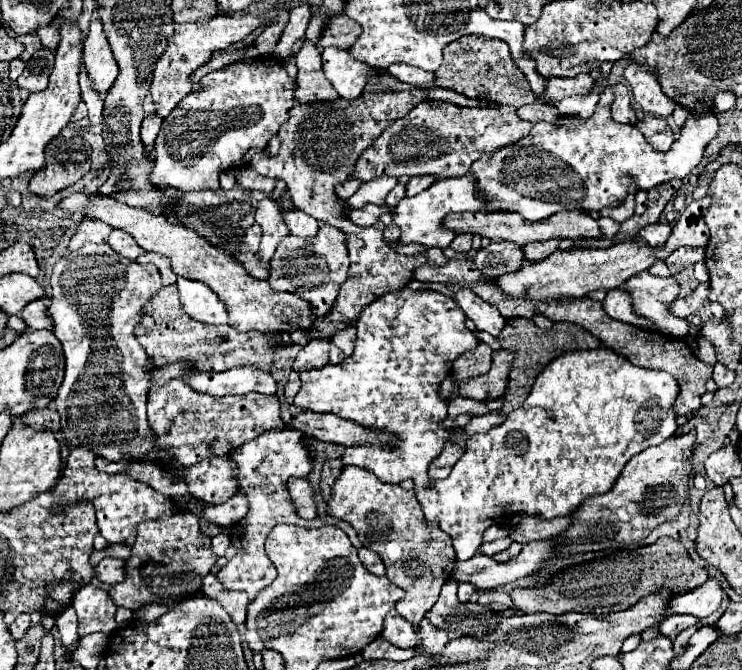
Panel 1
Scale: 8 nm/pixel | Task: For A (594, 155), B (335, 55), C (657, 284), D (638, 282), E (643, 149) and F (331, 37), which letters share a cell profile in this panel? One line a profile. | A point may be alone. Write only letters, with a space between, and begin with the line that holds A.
A E
B
C D
F

